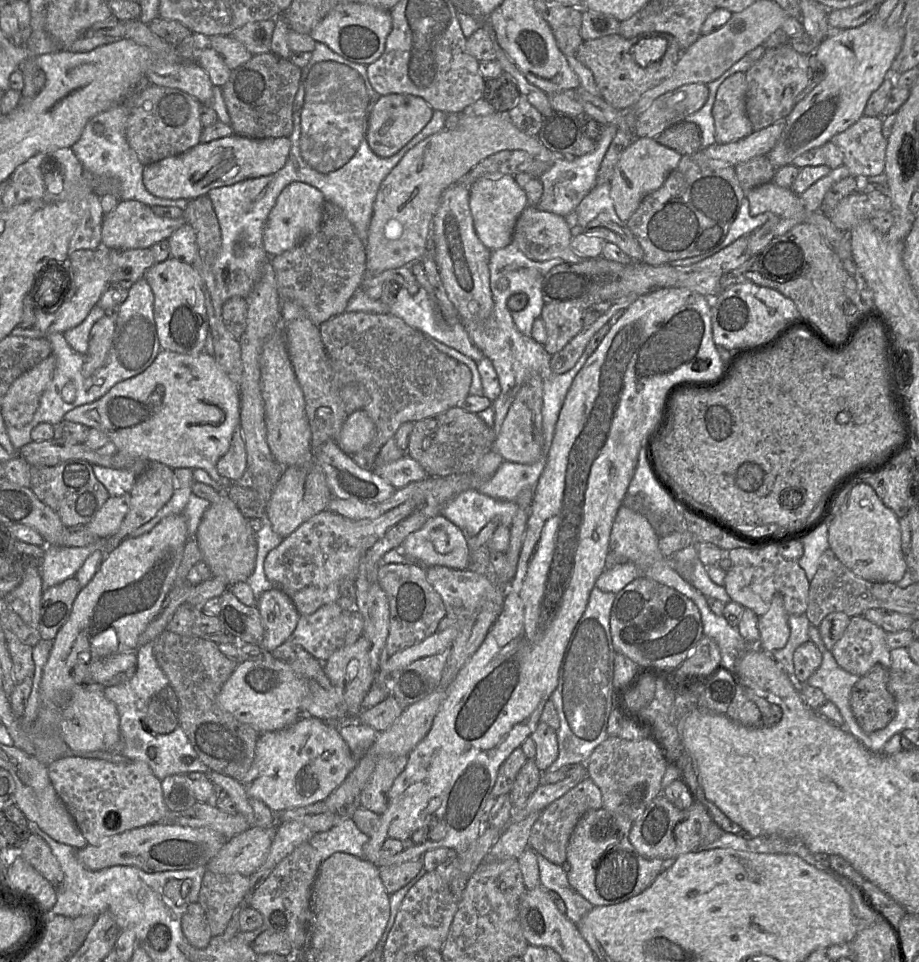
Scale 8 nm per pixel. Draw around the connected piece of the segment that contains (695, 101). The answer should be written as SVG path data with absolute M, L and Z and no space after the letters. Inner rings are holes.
M703 83L686 84L664 93L636 116L636 137L655 139L667 128L701 109L708 94L707 85Z

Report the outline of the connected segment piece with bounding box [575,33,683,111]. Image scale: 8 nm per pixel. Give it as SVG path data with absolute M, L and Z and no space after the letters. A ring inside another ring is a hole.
M650 33L634 39L627 39L619 34L603 36L597 39L583 41L577 52L577 59L585 65L594 76L599 94L610 105L620 111L629 110L651 88L670 76L683 50L671 36ZM662 36L667 40L667 49L662 58L646 67L635 62L631 47L639 37Z

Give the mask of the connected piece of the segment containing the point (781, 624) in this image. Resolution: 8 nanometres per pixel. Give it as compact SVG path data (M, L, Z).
M776 593L768 611L759 616L758 630L760 633L760 647L771 653L783 648L790 636L788 614L784 608L783 597Z

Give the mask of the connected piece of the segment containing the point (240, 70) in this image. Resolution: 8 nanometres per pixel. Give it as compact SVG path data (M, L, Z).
M271 52L253 55L249 61L232 70L228 81L221 88L233 135L250 139L289 138L293 131L292 108L301 73L301 69L291 61Z

